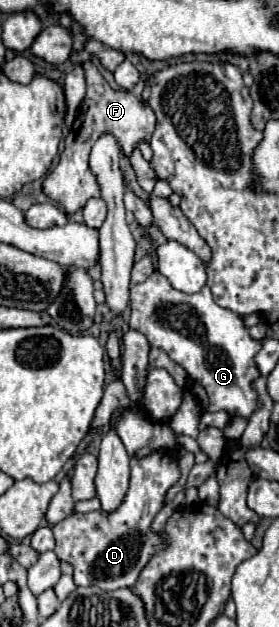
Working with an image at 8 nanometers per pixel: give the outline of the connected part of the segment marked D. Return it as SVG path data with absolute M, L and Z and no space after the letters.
M153 451L147 457L131 459L129 491L117 511L113 511L113 513L105 513L105 511L75 513L73 517L67 517L65 521L61 521L53 527L53 533L57 539L55 553L59 559L69 561L73 565L75 585L81 585L81 587L95 585L99 589L121 589L121 587L131 587L137 581L141 569L147 565L149 557L157 551L157 547L151 547L151 531L149 531L151 521L161 511L167 491L179 481L179 477L181 477L181 469L179 469L179 457L175 453Z

